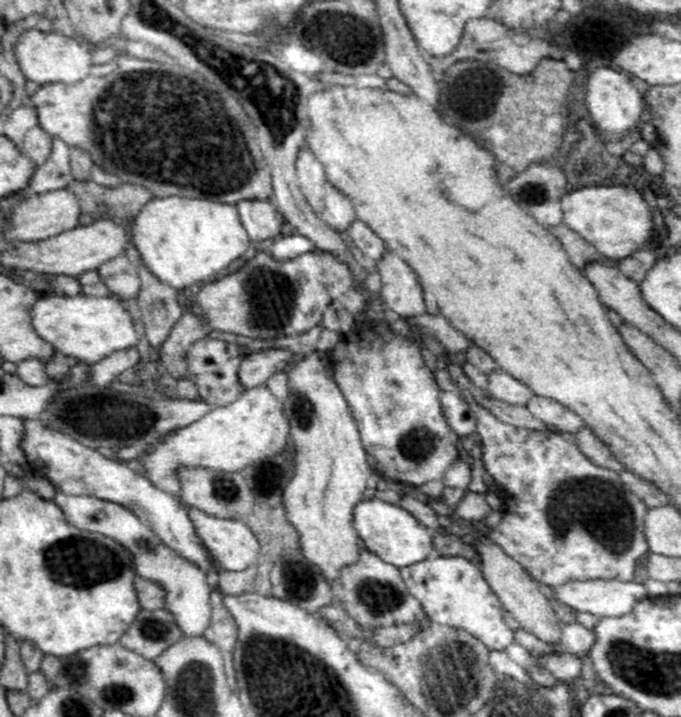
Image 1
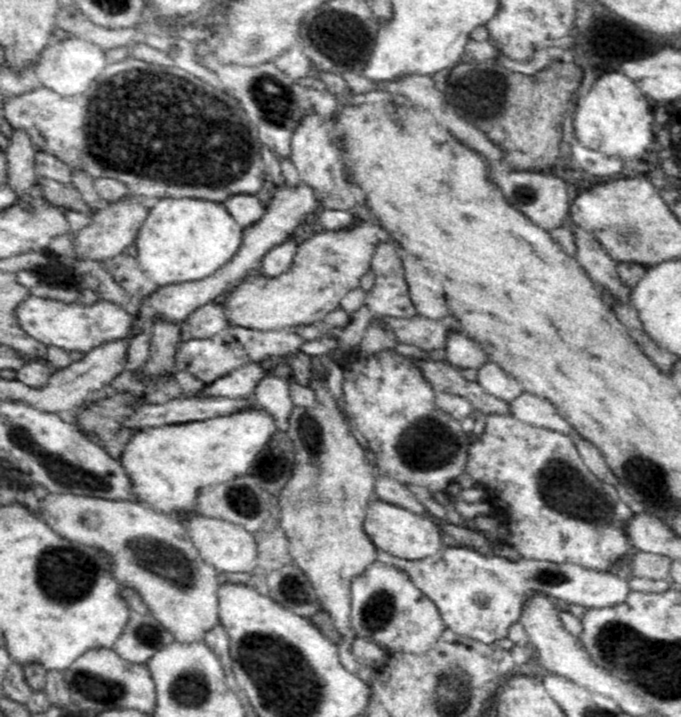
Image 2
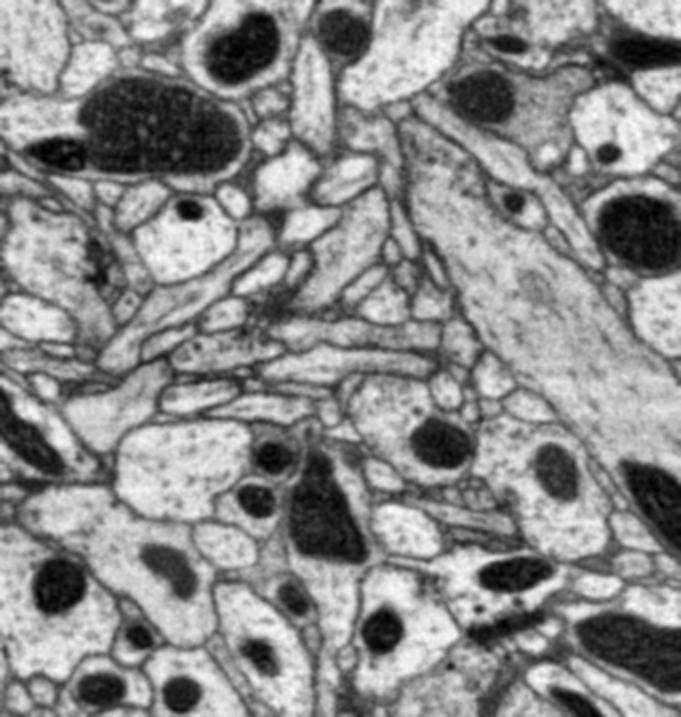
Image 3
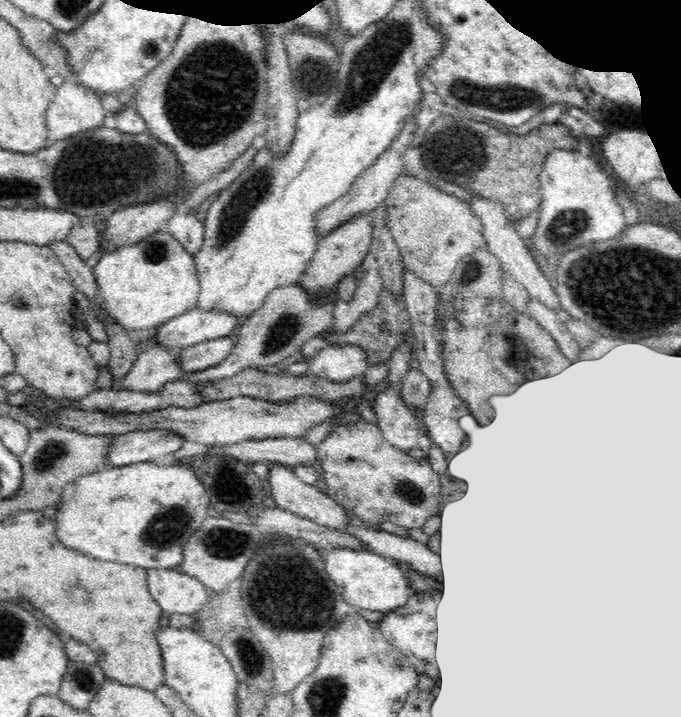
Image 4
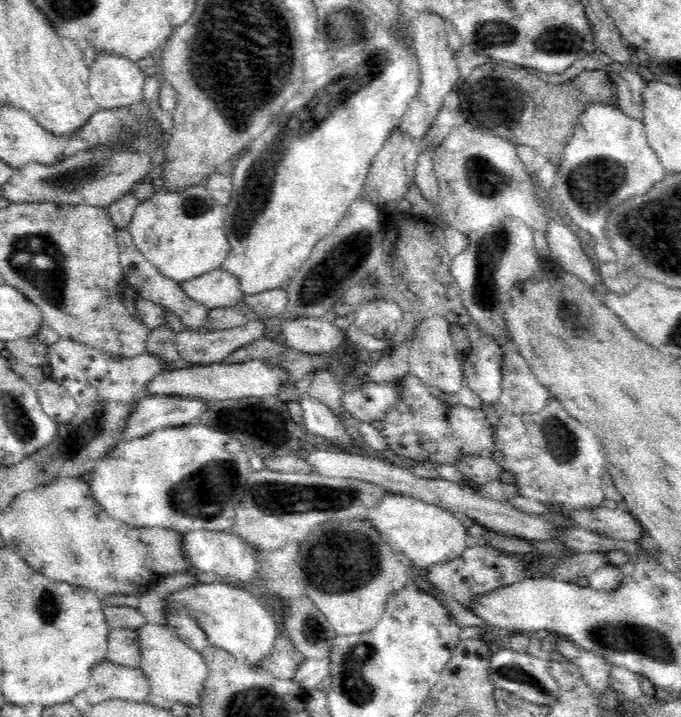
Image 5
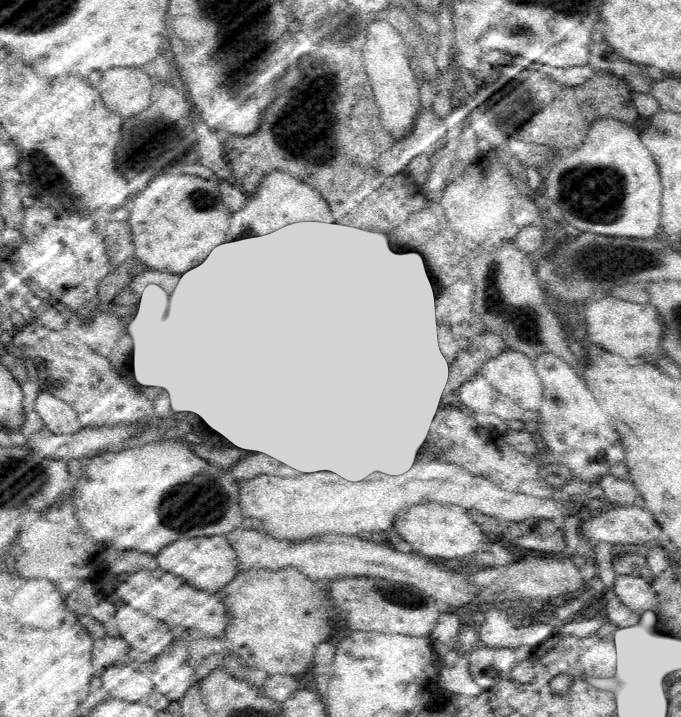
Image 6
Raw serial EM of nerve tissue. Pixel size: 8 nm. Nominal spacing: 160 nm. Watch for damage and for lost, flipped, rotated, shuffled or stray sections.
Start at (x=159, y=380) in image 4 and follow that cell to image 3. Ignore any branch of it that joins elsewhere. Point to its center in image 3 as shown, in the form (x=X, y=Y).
(x=162, y=343)

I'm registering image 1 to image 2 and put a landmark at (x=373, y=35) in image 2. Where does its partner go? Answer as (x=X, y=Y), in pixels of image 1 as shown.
(x=373, y=35)

